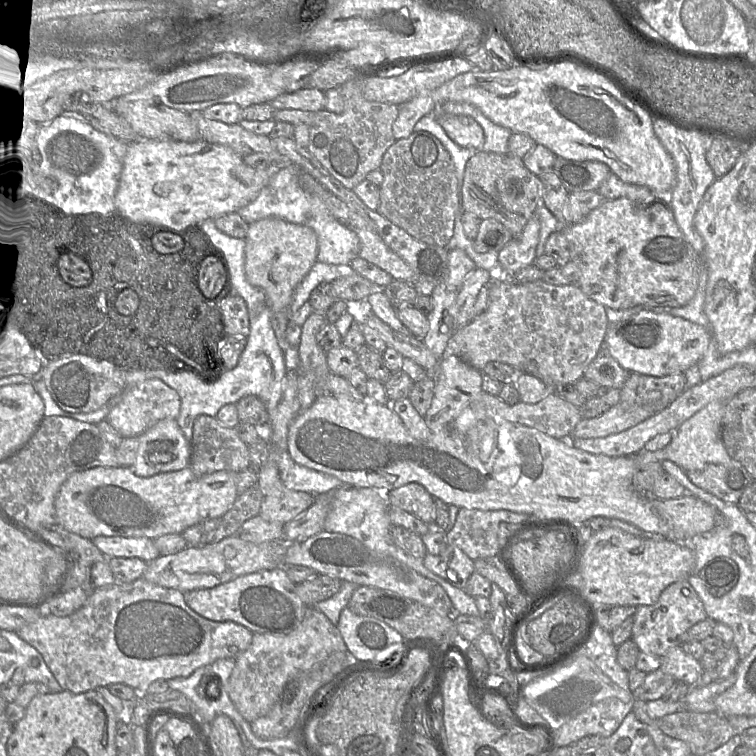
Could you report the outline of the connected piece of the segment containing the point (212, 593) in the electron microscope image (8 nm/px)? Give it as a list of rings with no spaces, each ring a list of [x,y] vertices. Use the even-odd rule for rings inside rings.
[[[285,567],[239,576],[208,589],[184,593],[187,605],[199,615],[217,622],[233,621],[253,633],[288,634],[302,622],[306,606],[296,593],[296,584],[287,576]]]

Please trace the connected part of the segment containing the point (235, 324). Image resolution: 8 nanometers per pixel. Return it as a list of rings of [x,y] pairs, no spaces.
[[[236,293],[223,298],[219,304],[227,335],[247,337],[250,332],[247,304]]]

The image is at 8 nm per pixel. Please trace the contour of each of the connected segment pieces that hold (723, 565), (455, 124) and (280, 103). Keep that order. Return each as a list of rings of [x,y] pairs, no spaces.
[[[717,556],[705,563],[698,576],[712,596],[722,597],[736,585],[739,568],[731,558]]]
[[[438,109],[429,115],[434,115],[447,135],[459,146],[482,151],[484,132],[481,126],[469,116],[439,115]]]
[[[304,87],[295,92],[282,93],[268,102],[275,110],[299,109],[318,112],[325,109],[325,93],[317,88]]]

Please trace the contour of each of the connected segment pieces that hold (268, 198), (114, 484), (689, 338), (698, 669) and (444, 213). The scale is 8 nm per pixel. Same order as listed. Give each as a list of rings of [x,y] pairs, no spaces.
[[[292,163],[282,168],[270,178],[257,198],[240,208],[237,213],[248,224],[258,220],[274,217],[293,224],[307,226],[317,235],[317,261],[333,265],[348,265],[359,255],[360,241],[355,232],[335,219],[322,200],[314,194],[306,192],[299,184],[301,169]]]
[[[190,466],[151,477],[139,477],[130,467],[76,472],[62,484],[55,499],[56,524],[89,540],[98,536],[154,540],[165,534],[182,534],[190,526],[226,514],[239,495],[235,475],[222,470],[198,476]]]
[[[643,310],[634,316],[608,324],[604,348],[630,373],[662,377],[685,373],[703,357],[711,333],[701,325],[668,313]]]
[[[681,645],[669,649],[660,658],[660,667],[664,673],[671,675],[676,682],[694,686],[703,669],[700,662],[686,653]]]
[[[414,131],[407,138],[396,140],[388,148],[379,169],[384,180],[380,185],[378,213],[418,241],[447,247],[454,234],[455,217],[461,209],[455,166],[442,143],[429,132]]]

